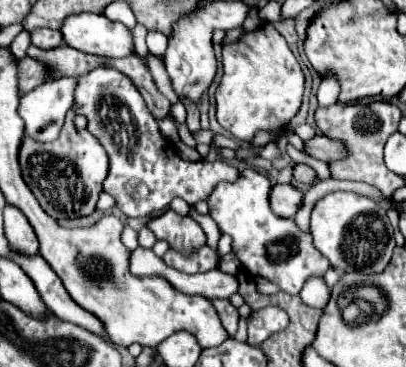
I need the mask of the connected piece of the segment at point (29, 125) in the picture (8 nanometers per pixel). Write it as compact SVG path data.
M60 77L20 97L18 115L24 121L26 135L40 143L48 143L58 137L66 111L74 101L76 83L78 79L74 77Z

